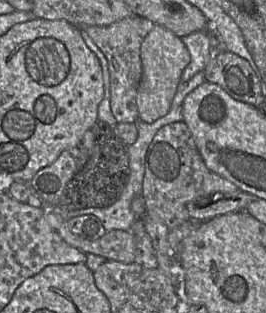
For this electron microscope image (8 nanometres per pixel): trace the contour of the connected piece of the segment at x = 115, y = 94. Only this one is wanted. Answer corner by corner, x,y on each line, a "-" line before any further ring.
130,16
109,26
80,28
89,35
107,59
110,79
110,105
118,123
137,122
139,120
137,94
142,79
141,45
154,27
155,24
148,19

